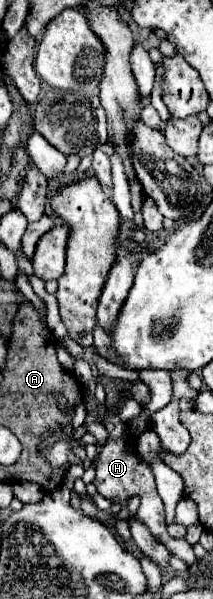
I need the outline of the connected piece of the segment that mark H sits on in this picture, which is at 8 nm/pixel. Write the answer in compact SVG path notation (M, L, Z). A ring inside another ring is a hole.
M101 375L99 377L99 383L105 387L105 393L107 393L107 399L105 399L105 417L103 417L103 425L109 433L107 437L107 443L101 445L101 453L97 455L97 461L95 461L95 469L97 469L97 475L95 475L95 481L93 485L97 487L97 493L101 493L103 497L107 497L109 501L113 503L119 503L123 505L125 501L129 501L131 497L139 497L141 499L141 505L135 513L135 517L151 531L153 537L157 537L169 551L171 555L183 559L187 565L193 565L197 561L195 553L193 553L193 547L187 543L187 541L181 541L181 539L173 539L169 533L167 533L167 523L165 523L165 505L161 501L161 497L157 495L157 487L155 487L155 479L153 479L153 471L151 467L139 459L137 453L133 453L133 443L135 439L129 437L129 425L125 421L121 421L119 417L119 409L121 409L121 403L125 399L131 399L131 383L129 381L123 381L123 379L111 379L111 377L105 377Z

